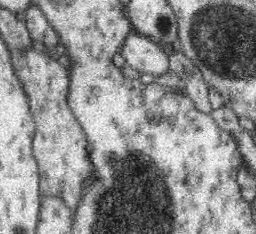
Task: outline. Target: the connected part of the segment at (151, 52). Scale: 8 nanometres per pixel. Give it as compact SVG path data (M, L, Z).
M134 31L124 42L120 52L121 63L138 70L142 75L150 77L160 77L168 73L168 56L160 44L152 39Z

